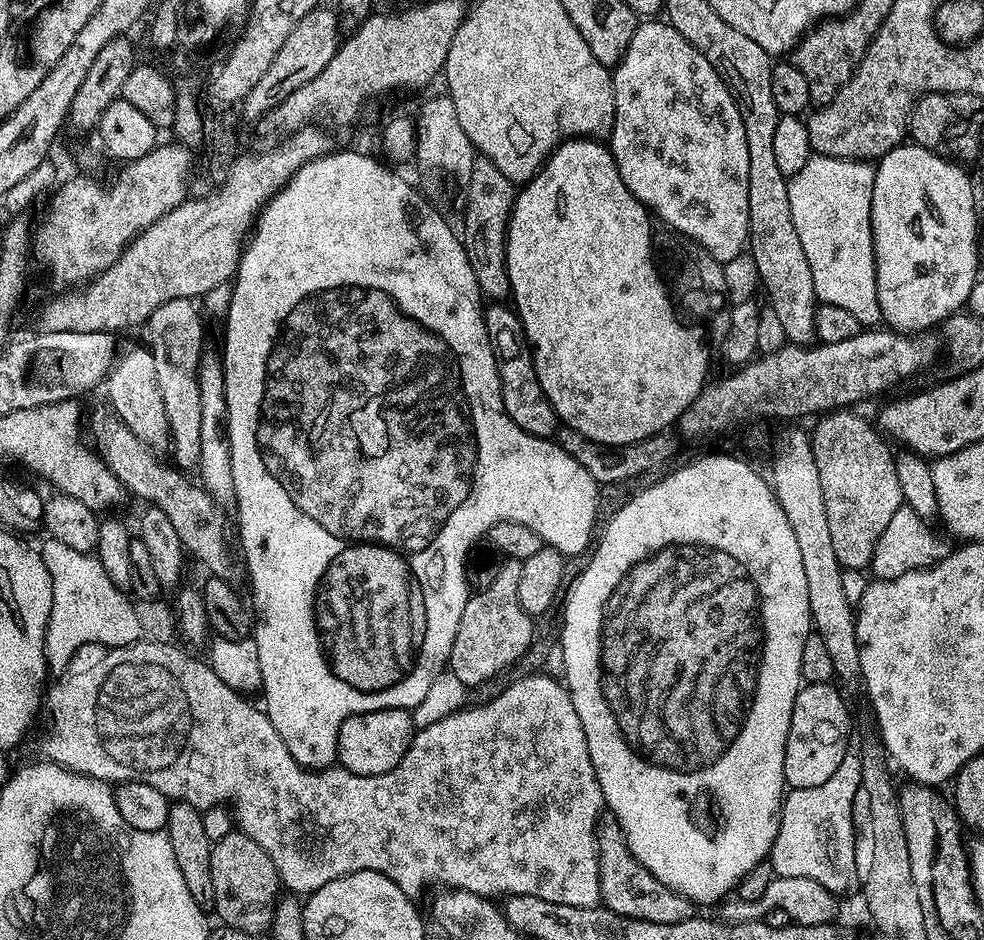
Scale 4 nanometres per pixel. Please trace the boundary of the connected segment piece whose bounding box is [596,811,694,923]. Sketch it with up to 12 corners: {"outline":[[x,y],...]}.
{"outline":[[609,811],[596,826],[600,898],[614,914],[654,923],[694,916],[630,854]]}

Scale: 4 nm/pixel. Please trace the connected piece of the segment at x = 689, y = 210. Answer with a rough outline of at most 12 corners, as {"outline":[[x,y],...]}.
{"outline":[[660,18],[612,72],[610,151],[715,260],[748,242],[738,106]]}

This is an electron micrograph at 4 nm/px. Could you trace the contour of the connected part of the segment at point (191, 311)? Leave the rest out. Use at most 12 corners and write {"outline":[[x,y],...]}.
{"outline":[[158,306],[146,322],[175,467],[200,462],[206,345],[196,306]]}

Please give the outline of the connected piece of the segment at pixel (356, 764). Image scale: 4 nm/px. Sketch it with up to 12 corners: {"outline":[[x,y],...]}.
{"outline":[[411,711],[358,712],[338,730],[339,767],[386,774],[412,744]]}

